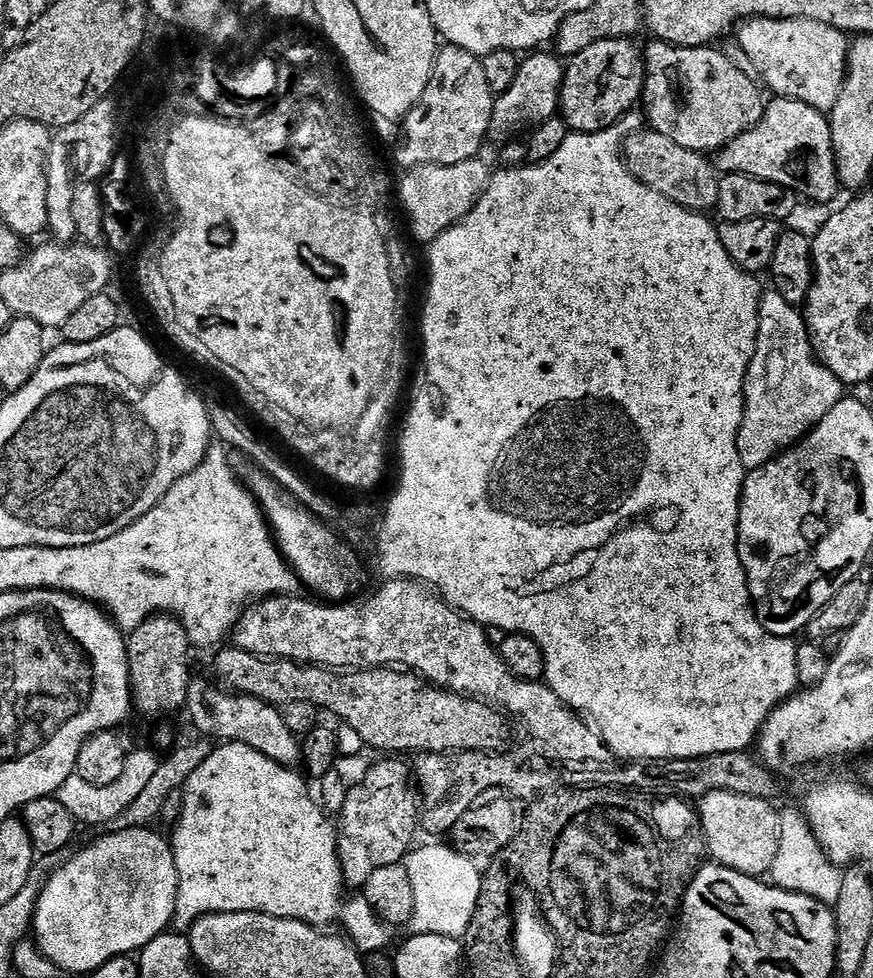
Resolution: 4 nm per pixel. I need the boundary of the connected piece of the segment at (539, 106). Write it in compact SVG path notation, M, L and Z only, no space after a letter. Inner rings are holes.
M536 50L525 55L524 60L516 68L516 77L512 85L504 93L495 97L492 105L491 139L499 142L508 142L519 132L527 133L537 128L540 124L553 119L557 115L560 106L560 91L564 81L565 61L559 55L548 50ZM552 55L552 56L551 56Z

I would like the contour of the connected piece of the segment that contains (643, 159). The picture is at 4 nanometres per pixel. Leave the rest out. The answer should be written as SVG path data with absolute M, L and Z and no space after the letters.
M641 130L625 139L622 155L625 166L634 178L638 178L638 182L670 198L670 202L678 202L678 206L701 214L711 213L715 209L720 176L705 153L686 150L686 146L678 146L678 142L666 138L666 134Z

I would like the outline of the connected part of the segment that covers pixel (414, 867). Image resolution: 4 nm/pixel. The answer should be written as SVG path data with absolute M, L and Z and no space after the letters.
M444 844L413 847L406 857L410 886L414 886L414 914L410 928L417 936L445 936L460 940L474 918L484 878L481 869L476 869L477 861L473 857L463 856Z

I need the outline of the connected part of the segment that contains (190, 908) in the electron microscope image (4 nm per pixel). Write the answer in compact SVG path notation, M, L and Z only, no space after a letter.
M221 743L219 746L213 747L210 758L206 758L206 762L202 762L202 766L198 766L198 770L194 770L194 774L190 774L190 778L184 783L182 789L184 805L182 806L180 820L170 832L174 866L178 870L178 894L176 895L176 914L174 917L175 927L180 927L177 928L180 930L191 929L192 923L204 916L209 916L211 912L257 912L258 914L273 916L274 918L300 920L304 924L313 926L324 926L320 924L332 924L335 920L340 920L341 926L348 931L346 933L347 939L357 952L361 954L384 952L387 949L388 940L384 937L386 928L380 917L373 912L372 907L362 898L344 900L346 885L344 883L344 875L340 869L340 860L336 857L337 829L334 827L333 821L332 824L328 821L331 819L326 815L324 809L310 795L310 788L304 785L305 777L299 771L297 772L289 767L276 764L264 754L259 753L258 750L251 749L248 745Z

